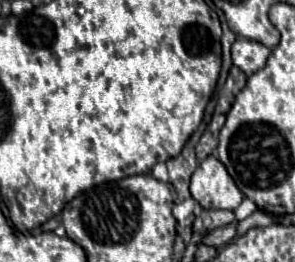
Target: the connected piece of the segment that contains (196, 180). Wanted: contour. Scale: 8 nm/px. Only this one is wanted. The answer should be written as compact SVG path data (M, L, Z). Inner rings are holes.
M206 157L192 175L190 183L192 197L204 209L230 209L234 211L244 199L242 191L236 187L234 179L228 175L226 167L218 157Z

